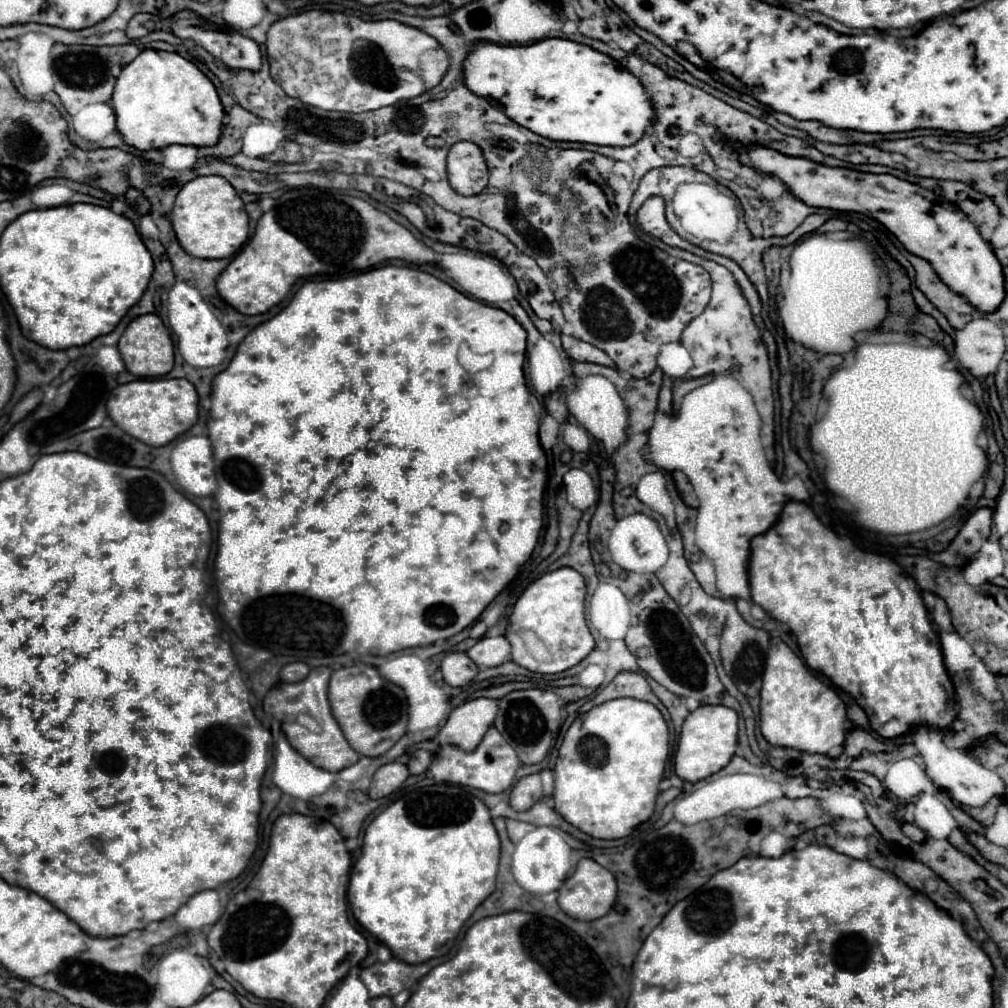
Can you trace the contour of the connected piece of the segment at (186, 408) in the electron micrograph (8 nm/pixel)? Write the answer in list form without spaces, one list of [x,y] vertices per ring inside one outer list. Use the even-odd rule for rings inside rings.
[[[136,379],[118,385],[108,399],[110,419],[134,439],[162,447],[188,431],[198,419],[198,393],[188,379]]]

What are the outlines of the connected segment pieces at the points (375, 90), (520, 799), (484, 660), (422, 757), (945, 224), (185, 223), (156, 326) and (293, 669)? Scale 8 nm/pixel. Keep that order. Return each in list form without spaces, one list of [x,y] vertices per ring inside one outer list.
[[[306,11],[276,21],[268,31],[266,53],[270,59],[270,73],[280,83],[280,87],[294,99],[306,105],[326,109],[326,111],[346,111],[364,113],[380,107],[394,105],[402,99],[418,97],[428,89],[436,87],[450,65],[450,57],[444,47],[428,33],[398,23],[398,21],[362,21],[358,17],[348,17],[342,13],[328,11]]]
[[[528,775],[528,777],[522,777],[514,785],[514,789],[510,793],[510,805],[516,811],[526,811],[540,797],[542,797],[542,781],[540,781],[540,775]]]
[[[482,637],[468,649],[468,657],[478,667],[496,667],[510,659],[510,643],[506,637]]]
[[[418,749],[418,751],[412,755],[412,759],[410,759],[410,763],[408,763],[408,769],[410,769],[412,775],[420,775],[420,773],[424,773],[424,771],[428,769],[428,765],[430,765],[430,753]]]
[[[736,143],[734,147],[738,149],[744,165],[778,177],[786,183],[790,193],[806,205],[866,213],[886,225],[886,229],[894,233],[912,255],[930,261],[938,277],[982,313],[994,313],[1000,307],[1000,301],[1004,301],[1004,273],[992,245],[980,237],[976,225],[972,225],[962,209],[942,197],[936,197],[936,193],[894,175],[872,175],[852,169],[826,167],[804,157],[786,157],[774,149],[758,145],[744,147]]]
[[[220,175],[196,177],[176,195],[171,223],[182,249],[200,259],[224,259],[242,249],[248,239],[248,213],[236,189]]]
[[[152,313],[136,317],[126,327],[126,331],[122,333],[122,337],[118,341],[118,351],[122,355],[126,369],[136,377],[162,377],[162,375],[170,373],[170,369],[174,367],[174,343],[170,339],[162,319]]]
[[[300,661],[288,663],[280,671],[280,681],[284,681],[284,683],[296,683],[296,681],[302,681],[308,673],[310,673],[310,667],[306,663],[300,663]]]

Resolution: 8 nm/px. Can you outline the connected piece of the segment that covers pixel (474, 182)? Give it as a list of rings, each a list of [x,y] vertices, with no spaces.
[[[458,141],[448,151],[448,181],[460,195],[476,195],[488,185],[482,149],[472,141]]]

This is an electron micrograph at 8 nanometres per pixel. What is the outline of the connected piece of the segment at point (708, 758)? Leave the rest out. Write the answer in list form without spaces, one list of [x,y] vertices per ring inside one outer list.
[[[700,705],[686,717],[682,725],[678,751],[674,757],[676,775],[690,783],[702,781],[730,763],[736,745],[738,745],[738,713],[724,705]]]

